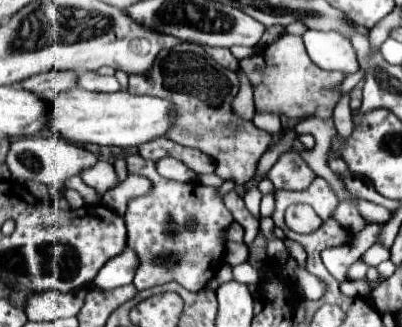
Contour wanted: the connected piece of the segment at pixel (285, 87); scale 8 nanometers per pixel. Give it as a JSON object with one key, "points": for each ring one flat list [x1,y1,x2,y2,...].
{"points":[[284,34,270,46,266,46,260,54,244,58,240,62,242,70,250,78,254,86,254,102,262,112,286,114,290,118,304,118,312,114,332,114,340,92,332,92,330,88,344,80,344,74,328,74,320,70,306,54,302,36]]}

